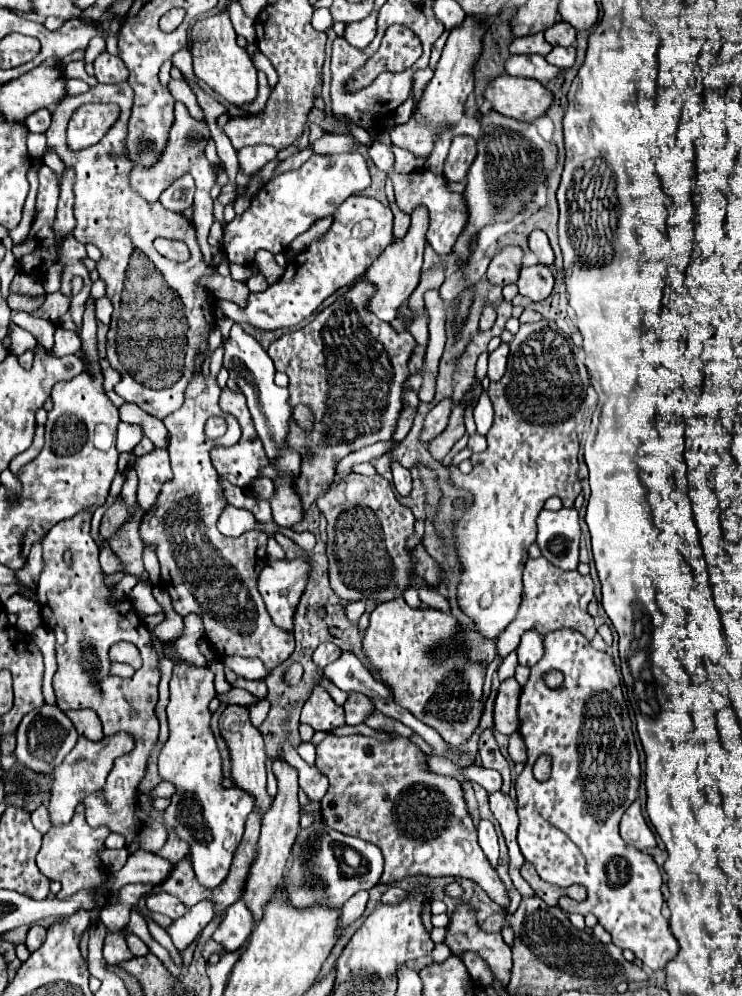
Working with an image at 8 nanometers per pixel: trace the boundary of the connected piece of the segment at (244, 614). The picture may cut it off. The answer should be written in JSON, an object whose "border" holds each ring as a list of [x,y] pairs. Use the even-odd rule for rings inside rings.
{"border":[[[207,349],[195,361],[195,373],[185,389],[183,405],[163,419],[171,437],[169,455],[173,481],[169,481],[169,485],[161,491],[157,509],[145,515],[139,533],[145,545],[157,545],[157,557],[161,563],[159,585],[169,593],[175,613],[181,617],[187,617],[189,613],[201,617],[205,639],[217,657],[257,657],[267,669],[275,669],[291,657],[295,641],[291,633],[281,633],[281,629],[273,625],[257,589],[259,573],[267,563],[267,555],[257,555],[259,533],[249,531],[241,537],[225,537],[217,529],[219,513],[227,501],[223,497],[217,471],[211,465],[209,451],[215,445],[235,445],[241,439],[241,427],[233,415],[219,407],[221,387],[215,377],[205,377],[201,371],[205,357]],[[213,415],[221,415],[227,421],[227,433],[217,439],[209,439],[203,431],[205,421]]]}

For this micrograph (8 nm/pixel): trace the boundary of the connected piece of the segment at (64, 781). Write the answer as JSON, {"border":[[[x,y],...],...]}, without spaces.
{"border":[[[119,731],[111,737],[103,737],[101,741],[89,741],[85,737],[79,737],[77,739],[77,745],[71,749],[71,753],[65,757],[65,761],[53,769],[53,795],[51,795],[51,801],[49,801],[49,815],[51,815],[51,821],[55,827],[63,825],[63,823],[69,823],[73,813],[75,813],[75,807],[93,791],[101,789],[101,785],[105,785],[105,779],[109,775],[109,771],[113,769],[113,763],[115,759],[131,753],[135,747],[135,737],[131,733],[125,733],[125,731]]]}

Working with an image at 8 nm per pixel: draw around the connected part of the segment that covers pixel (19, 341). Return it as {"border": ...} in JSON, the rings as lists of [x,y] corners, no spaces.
{"border":[[[13,323],[9,327],[9,331],[11,331],[11,339],[13,339],[13,345],[11,345],[13,355],[21,355],[27,349],[35,349],[35,339],[29,331],[23,331],[21,327],[17,327]]]}

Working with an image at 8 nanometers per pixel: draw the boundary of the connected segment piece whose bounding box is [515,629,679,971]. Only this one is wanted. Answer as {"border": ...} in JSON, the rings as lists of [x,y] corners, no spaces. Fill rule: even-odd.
{"border":[[[573,629],[547,633],[543,647],[543,659],[531,667],[531,677],[519,699],[519,733],[527,745],[527,765],[515,781],[517,813],[521,819],[517,841],[521,853],[537,867],[543,881],[557,887],[569,887],[573,883],[587,887],[587,901],[583,903],[569,897],[559,899],[559,907],[565,913],[593,913],[605,931],[611,933],[619,949],[633,951],[647,969],[663,969],[663,965],[677,955],[679,945],[661,915],[661,871],[651,855],[629,847],[619,835],[621,815],[637,797],[641,767],[617,667],[609,653],[593,649],[591,643],[581,637],[581,633],[573,633]],[[551,669],[563,673],[563,683],[557,689],[547,687],[543,681],[543,675]],[[543,753],[551,757],[553,771],[545,783],[539,783],[531,769]]]}

